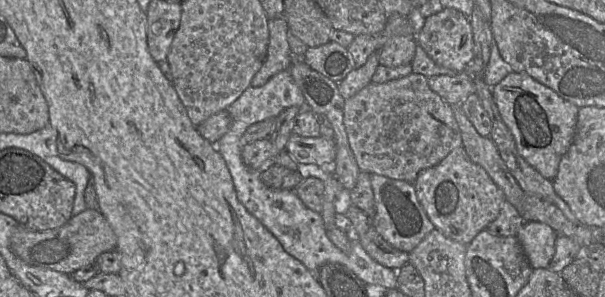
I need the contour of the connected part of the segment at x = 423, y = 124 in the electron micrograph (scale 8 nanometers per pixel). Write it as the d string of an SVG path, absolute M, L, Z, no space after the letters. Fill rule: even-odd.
M422 74L386 83L370 83L344 102L344 126L351 150L361 171L415 184L419 173L438 165L452 150L463 146L453 106L435 93Z

